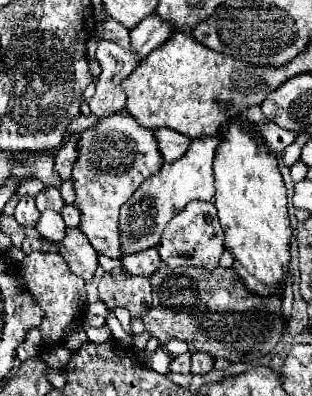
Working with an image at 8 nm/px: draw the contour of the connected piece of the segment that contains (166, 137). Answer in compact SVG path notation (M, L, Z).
M159 128L153 134L155 134L159 152L161 152L161 156L163 156L165 162L179 160L187 152L187 148L191 144L191 138L179 134L179 132L171 130L171 128Z

